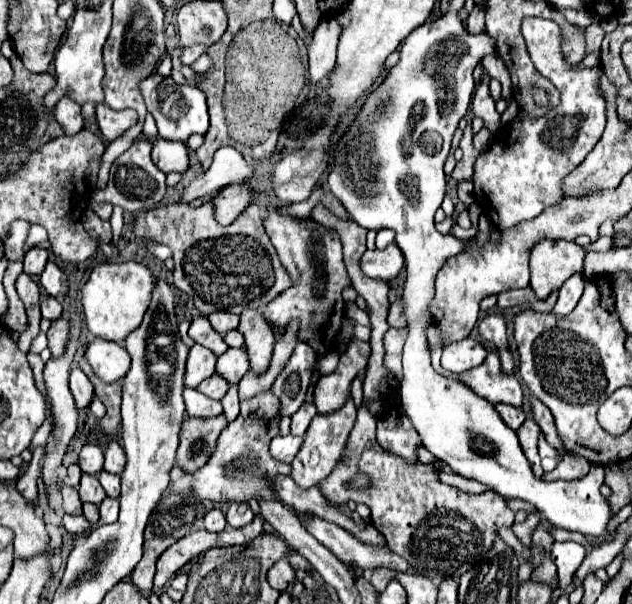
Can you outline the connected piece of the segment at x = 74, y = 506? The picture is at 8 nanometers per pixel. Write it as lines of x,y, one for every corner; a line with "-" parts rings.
61,485
61,495
63,495
63,511
69,515
81,515
81,499
77,489

